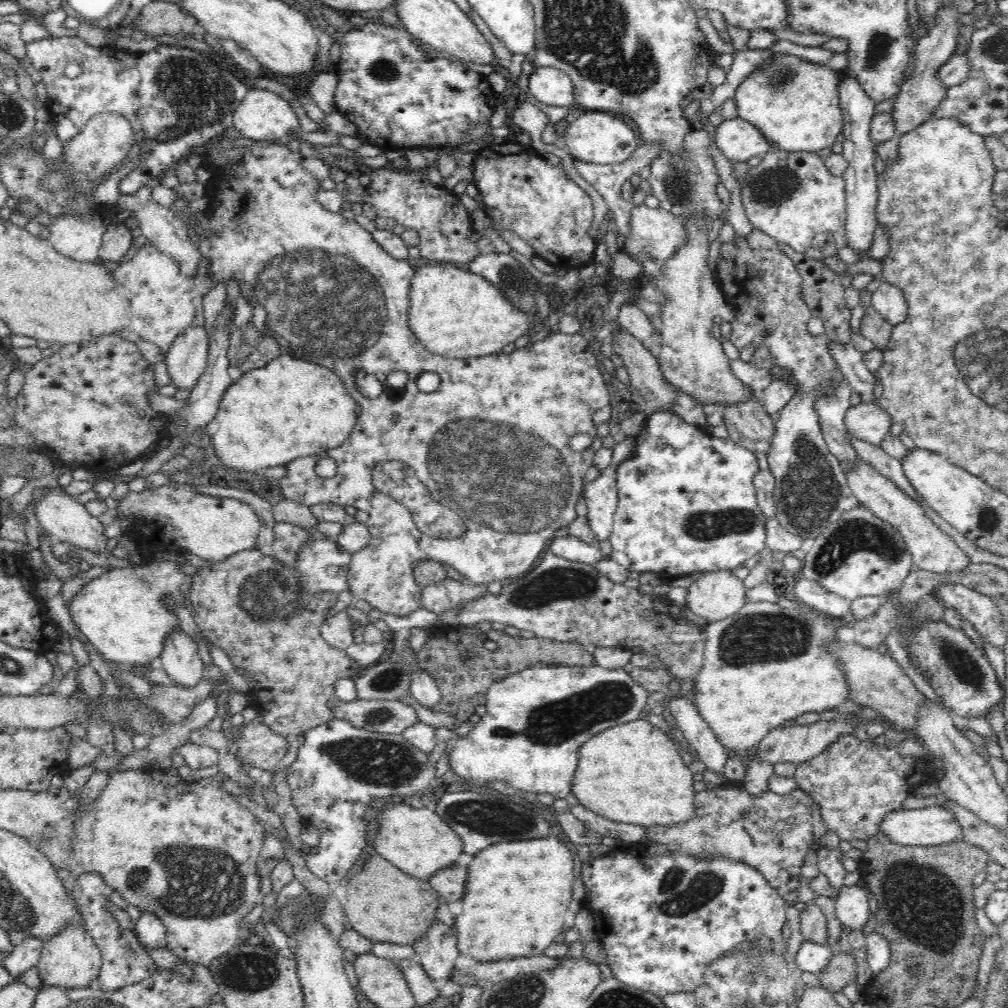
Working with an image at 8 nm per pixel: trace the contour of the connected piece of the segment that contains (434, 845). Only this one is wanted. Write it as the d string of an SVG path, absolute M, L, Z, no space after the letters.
M409 801L390 802L378 808L378 834L372 846L379 856L402 873L425 881L438 870L456 864L460 854L464 854L464 840L454 833L452 827L432 809L413 806Z

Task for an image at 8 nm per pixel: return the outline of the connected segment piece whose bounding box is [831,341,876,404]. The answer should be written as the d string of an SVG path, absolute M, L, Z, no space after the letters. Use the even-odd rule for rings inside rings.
M831 341L831 356L836 360L849 388L860 395L862 403L872 404L876 401L874 398L876 378L865 366L863 354L854 348L852 342L840 347L838 343Z

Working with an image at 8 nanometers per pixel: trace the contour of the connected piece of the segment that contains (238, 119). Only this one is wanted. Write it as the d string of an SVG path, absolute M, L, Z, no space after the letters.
M252 88L233 111L233 126L255 141L275 141L298 133L300 125L290 103L266 89Z

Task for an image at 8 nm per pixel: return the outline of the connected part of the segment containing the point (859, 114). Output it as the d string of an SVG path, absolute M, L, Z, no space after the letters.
M851 75L844 78L839 84L839 100L842 108L843 118L843 141L842 155L848 161L848 168L843 172L842 177L845 180L845 235L846 244L857 250L857 252L868 252L874 240L874 230L878 224L876 218L876 203L879 197L877 189L877 173L874 167L874 145L870 139L871 120L876 109L876 102L873 101L864 87Z

